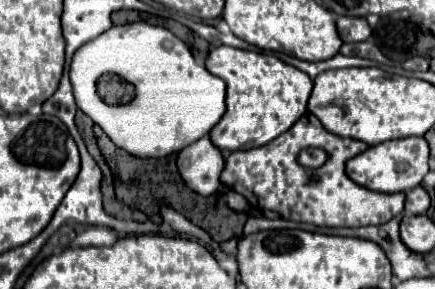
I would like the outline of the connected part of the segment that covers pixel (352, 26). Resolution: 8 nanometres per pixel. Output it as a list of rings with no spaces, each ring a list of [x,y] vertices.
[[[339,16],[337,18],[337,30],[343,42],[363,42],[371,36],[371,28],[365,18],[351,18],[351,16]]]

